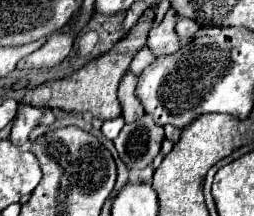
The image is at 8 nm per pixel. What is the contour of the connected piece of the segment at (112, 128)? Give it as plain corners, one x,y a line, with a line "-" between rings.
118,117
118,119
110,121
110,123
106,121
106,123
102,125
102,129
100,129
100,131
102,131
102,135
104,135
106,139
110,139
110,141
112,141
112,139
116,139
116,137
118,137
118,133
120,133
120,129
122,129
122,127
124,127
124,123
122,123
122,119

